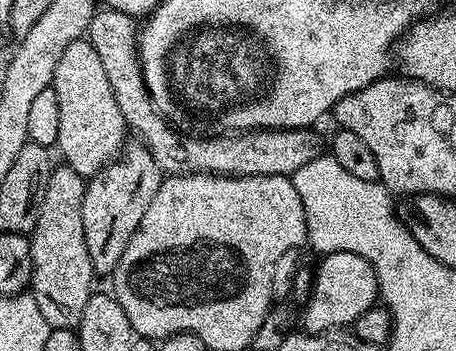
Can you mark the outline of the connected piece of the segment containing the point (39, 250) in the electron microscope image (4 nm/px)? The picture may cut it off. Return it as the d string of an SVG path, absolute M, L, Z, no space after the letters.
M52 166L37 200L35 227L29 232L29 291L35 296L37 305L41 305L41 313L50 327L78 328L85 301L93 294L91 282L97 279L85 245L85 225L81 221L84 186L84 176L78 175L73 168Z

